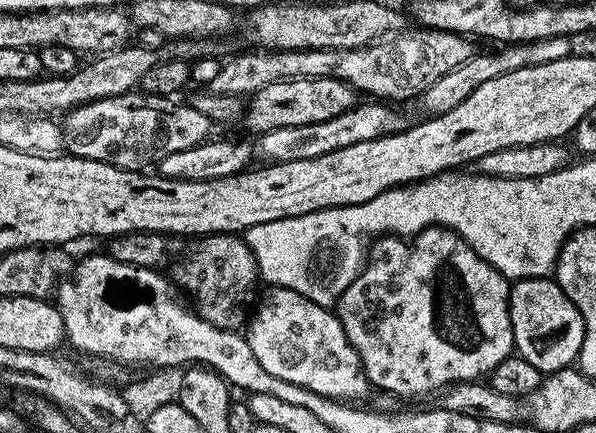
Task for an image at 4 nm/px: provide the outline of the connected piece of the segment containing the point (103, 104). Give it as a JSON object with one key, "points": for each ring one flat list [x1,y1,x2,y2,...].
{"points":[[131,92,92,100,64,116,64,146,75,158,112,164,125,170,153,167,172,152,196,148,211,137,212,123,204,112,196,112,185,101,170,96]]}

